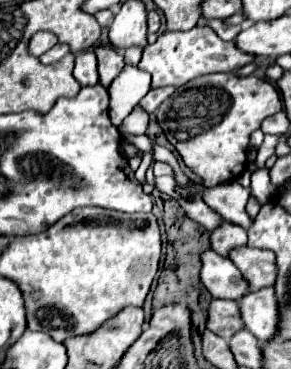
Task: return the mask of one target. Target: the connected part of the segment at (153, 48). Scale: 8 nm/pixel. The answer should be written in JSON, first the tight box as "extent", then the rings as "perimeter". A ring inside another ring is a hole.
{"extent":[138,26,254,88],"perimeter":[[[194,26],[192,30],[186,30],[186,32],[164,32],[162,36],[158,36],[154,44],[148,44],[144,48],[138,68],[150,72],[152,88],[162,88],[162,86],[178,88],[198,76],[212,74],[212,72],[238,70],[250,62],[254,62],[254,56],[240,52],[234,46],[234,42],[220,40],[210,28]]]}

